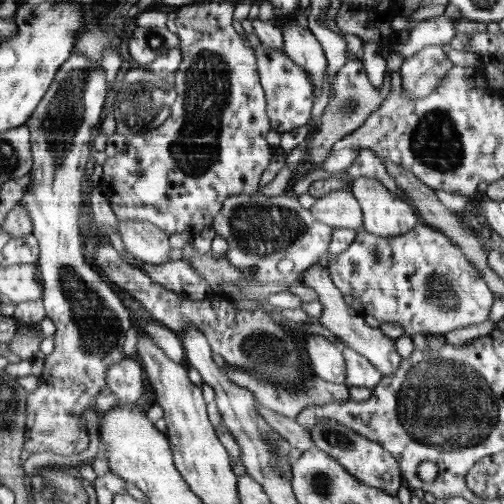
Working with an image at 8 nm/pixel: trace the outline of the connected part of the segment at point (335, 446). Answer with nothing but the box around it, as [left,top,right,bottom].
[310,419,404,496]

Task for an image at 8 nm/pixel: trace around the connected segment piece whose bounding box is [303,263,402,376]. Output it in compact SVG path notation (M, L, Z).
M316 263L310 269L306 269L303 276L303 282L317 290L318 301L323 304L323 311L320 316L322 326L333 332L340 339L342 346L359 351L360 354L370 359L383 376L394 374L399 369L402 359L396 350L395 340L388 338L378 327L373 328L367 325L364 316L346 304L340 289L333 283L328 269L323 269L319 263Z

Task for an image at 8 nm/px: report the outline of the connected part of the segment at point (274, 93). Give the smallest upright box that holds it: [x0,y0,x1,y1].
[256,42,316,134]

